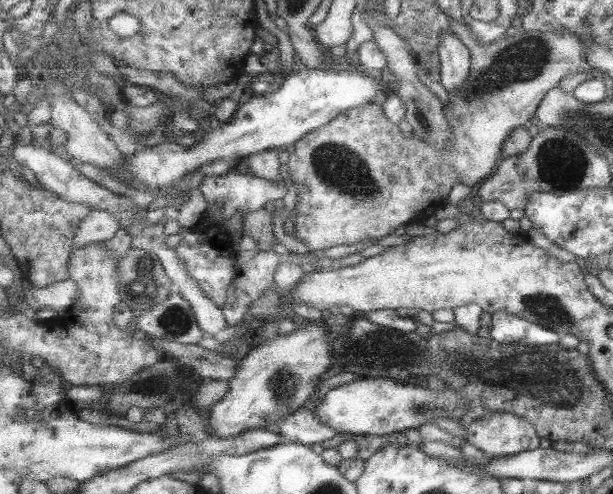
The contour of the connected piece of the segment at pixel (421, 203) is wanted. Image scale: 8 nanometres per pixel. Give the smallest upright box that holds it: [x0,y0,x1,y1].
[287,30,592,250]

